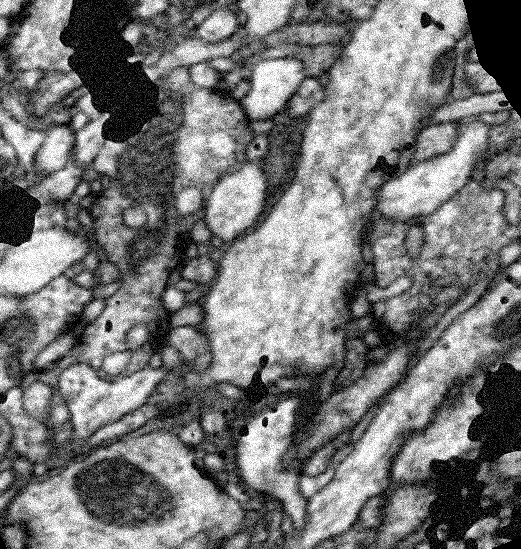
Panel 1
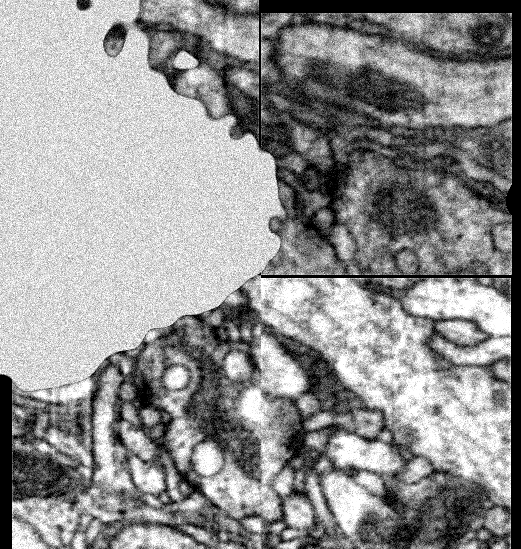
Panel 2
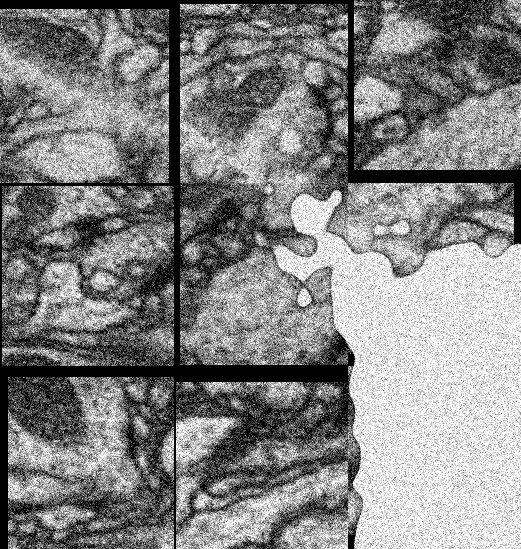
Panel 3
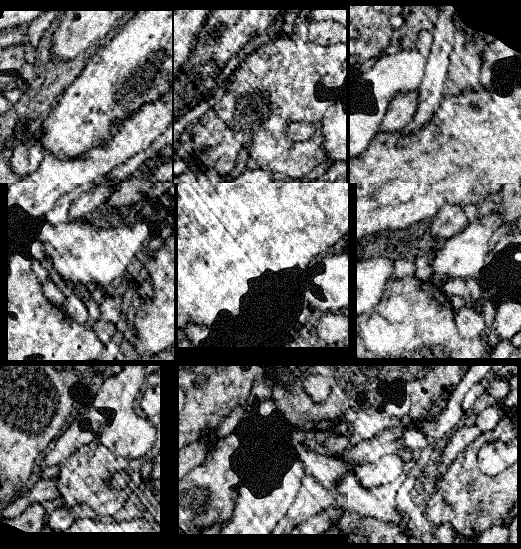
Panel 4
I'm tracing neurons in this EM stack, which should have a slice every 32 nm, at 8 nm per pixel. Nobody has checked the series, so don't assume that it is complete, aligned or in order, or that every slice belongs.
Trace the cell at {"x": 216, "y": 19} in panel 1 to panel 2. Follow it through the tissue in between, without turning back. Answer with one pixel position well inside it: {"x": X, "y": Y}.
{"x": 297, "y": 511}

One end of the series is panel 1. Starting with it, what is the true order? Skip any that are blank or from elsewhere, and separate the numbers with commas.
1, 3, 4, 2

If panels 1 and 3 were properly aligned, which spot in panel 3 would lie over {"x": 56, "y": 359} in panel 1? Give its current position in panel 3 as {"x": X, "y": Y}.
{"x": 54, "y": 247}

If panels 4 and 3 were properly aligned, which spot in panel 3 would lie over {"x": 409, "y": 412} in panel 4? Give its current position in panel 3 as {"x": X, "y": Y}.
{"x": 220, "y": 65}

